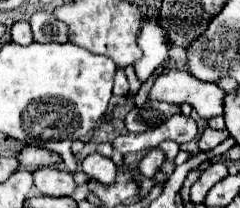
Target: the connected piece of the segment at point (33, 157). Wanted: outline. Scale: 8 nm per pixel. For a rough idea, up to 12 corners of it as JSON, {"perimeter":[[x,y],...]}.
{"perimeter":[[26,146],[16,158],[30,168],[58,166],[60,154]]}

